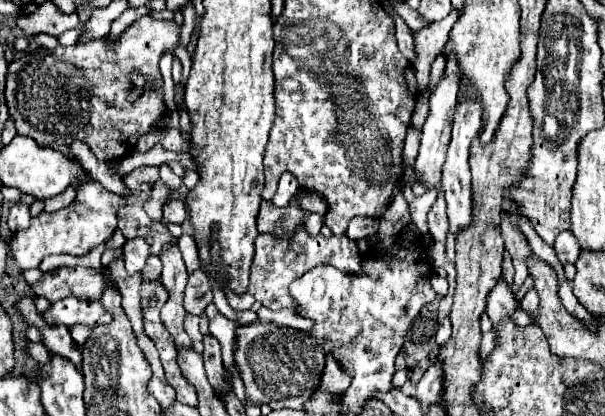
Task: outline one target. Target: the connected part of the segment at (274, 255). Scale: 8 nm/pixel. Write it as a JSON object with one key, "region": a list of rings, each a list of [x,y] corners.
{"region":[[[301,226],[301,230],[293,234],[293,238],[269,238],[269,234],[259,234],[255,242],[255,256],[247,292],[253,294],[255,300],[259,300],[269,310],[293,310],[293,298],[289,298],[289,284],[311,268],[323,264],[333,264],[335,268],[353,274],[361,272],[361,254],[355,240],[349,240],[347,236],[333,236],[331,244],[331,240],[321,236],[311,238],[305,226]]]}

